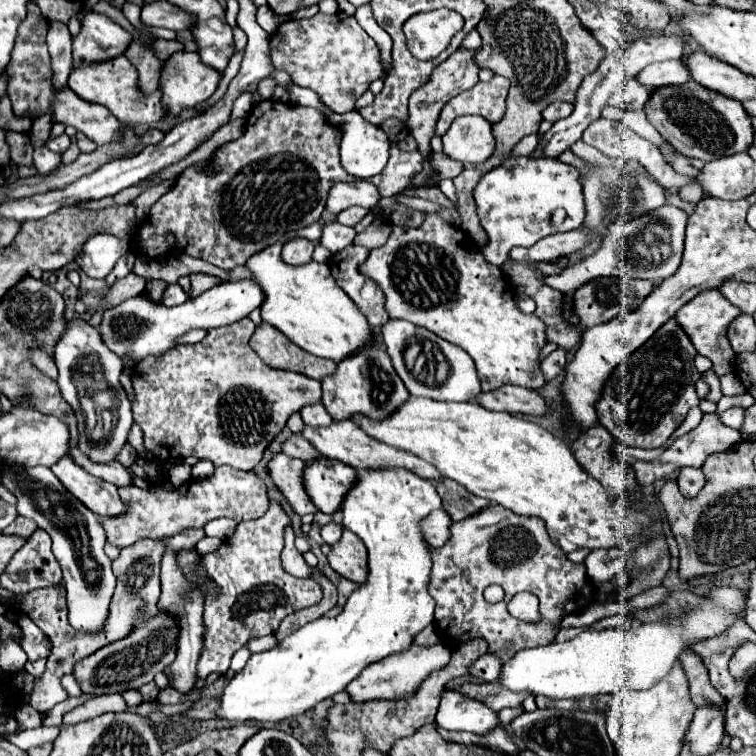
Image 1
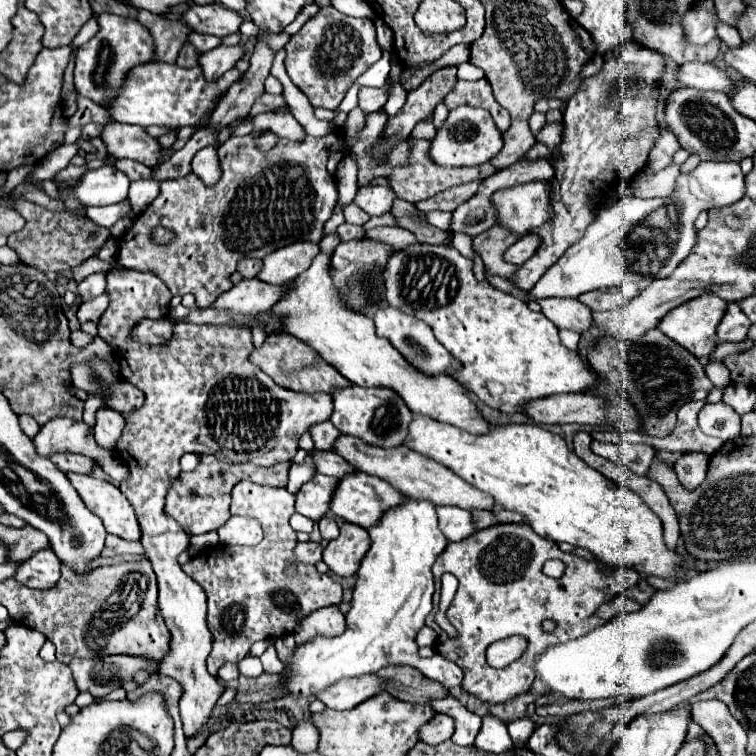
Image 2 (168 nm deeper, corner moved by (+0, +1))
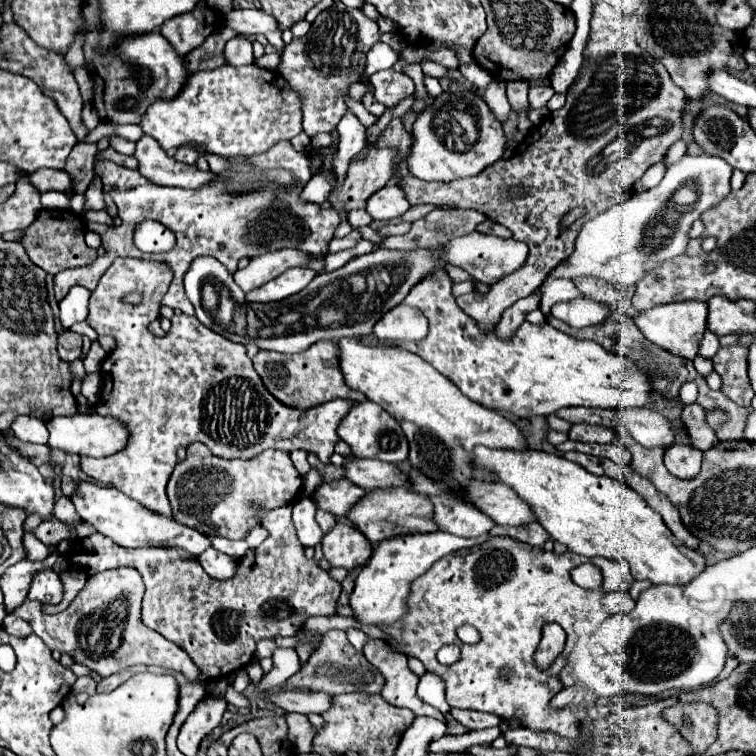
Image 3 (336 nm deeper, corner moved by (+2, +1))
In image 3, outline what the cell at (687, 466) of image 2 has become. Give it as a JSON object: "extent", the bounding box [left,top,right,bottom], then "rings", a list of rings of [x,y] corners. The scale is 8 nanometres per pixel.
{"extent":[665,444,701,478],"rings":[[[673,444],[665,450],[665,466],[677,478],[693,478],[701,470],[701,454],[691,444]]]}

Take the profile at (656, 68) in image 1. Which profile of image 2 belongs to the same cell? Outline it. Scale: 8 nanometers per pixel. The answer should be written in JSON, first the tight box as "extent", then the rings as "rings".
{"extent":[675,62,733,94],"rings":[[[685,62],[675,68],[675,76],[685,86],[699,90],[717,90],[729,94],[733,88],[733,80],[725,74],[725,70],[709,62]]]}

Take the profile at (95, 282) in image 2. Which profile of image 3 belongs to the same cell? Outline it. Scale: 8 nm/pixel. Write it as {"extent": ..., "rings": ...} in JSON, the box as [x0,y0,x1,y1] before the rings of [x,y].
{"extent":[59,288,89,330],"rings":[[[71,288],[71,292],[59,302],[61,314],[59,320],[65,330],[69,330],[75,322],[83,322],[87,318],[87,302],[89,302],[89,292],[87,288]]]}

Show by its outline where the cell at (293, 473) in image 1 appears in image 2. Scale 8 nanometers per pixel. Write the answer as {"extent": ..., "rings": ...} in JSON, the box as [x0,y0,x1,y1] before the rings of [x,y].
{"extent":[295,472,337,520],"rings":[[[315,472],[313,478],[305,482],[297,492],[297,504],[295,504],[297,512],[311,520],[321,520],[323,514],[329,510],[327,506],[335,486],[337,486],[337,478]]]}

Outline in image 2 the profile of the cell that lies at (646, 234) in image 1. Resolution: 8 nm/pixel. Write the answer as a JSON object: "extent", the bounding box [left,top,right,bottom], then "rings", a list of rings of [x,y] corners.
{"extent":[531,162,745,298],"rings":[[[701,162],[693,172],[681,174],[675,186],[675,192],[669,198],[635,198],[635,196],[623,196],[615,202],[611,202],[607,208],[599,212],[599,216],[591,222],[581,242],[573,244],[557,264],[553,264],[543,278],[533,286],[531,298],[547,298],[547,296],[565,296],[565,298],[577,298],[585,292],[597,290],[597,288],[613,288],[621,286],[623,282],[631,282],[639,276],[651,276],[651,278],[665,278],[669,276],[681,260],[691,252],[693,244],[697,242],[695,234],[695,218],[701,210],[709,208],[723,208],[729,206],[745,194],[745,174],[741,172],[739,162]]]}

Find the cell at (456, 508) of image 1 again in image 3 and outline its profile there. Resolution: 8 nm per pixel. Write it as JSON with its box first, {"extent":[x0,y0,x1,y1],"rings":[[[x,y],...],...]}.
{"extent":[491,524,551,546],"rings":[[[529,524],[523,528],[507,528],[507,526],[495,526],[491,530],[493,536],[509,536],[515,538],[519,542],[527,542],[527,544],[535,544],[535,546],[543,546],[551,536],[545,528],[541,528],[541,524]]]}

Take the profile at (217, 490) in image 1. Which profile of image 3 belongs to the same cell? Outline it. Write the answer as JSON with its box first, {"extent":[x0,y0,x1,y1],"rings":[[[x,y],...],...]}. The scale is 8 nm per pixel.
{"extent":[167,442,303,540],"rings":[[[201,442],[189,444],[187,458],[175,466],[167,484],[167,496],[169,496],[175,520],[179,520],[181,524],[189,528],[199,530],[205,536],[223,536],[229,540],[243,540],[251,528],[261,524],[257,508],[273,510],[283,504],[293,504],[295,500],[301,498],[301,492],[303,492],[303,478],[295,470],[287,452],[265,450],[259,456],[253,456],[251,460],[225,460],[215,456]]]}

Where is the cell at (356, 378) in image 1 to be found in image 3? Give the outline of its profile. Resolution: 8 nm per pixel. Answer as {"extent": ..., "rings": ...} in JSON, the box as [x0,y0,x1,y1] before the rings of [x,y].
{"extent":[339,400,407,464],"rings":[[[369,400],[365,402],[355,402],[351,412],[345,416],[345,420],[339,426],[339,436],[351,446],[351,452],[355,458],[375,458],[375,460],[385,460],[393,464],[401,464],[407,460],[407,438],[403,436],[403,430],[399,428],[399,422],[383,412],[379,404],[371,404]]]}

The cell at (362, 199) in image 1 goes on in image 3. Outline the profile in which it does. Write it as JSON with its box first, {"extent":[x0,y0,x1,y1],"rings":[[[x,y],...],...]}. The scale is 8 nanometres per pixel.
{"extent":[367,184,411,220],"rings":[[[387,184],[379,192],[375,192],[371,196],[371,200],[367,200],[367,212],[375,220],[393,220],[393,218],[399,218],[409,208],[411,208],[411,204],[407,202],[405,192],[399,186],[395,186],[395,184]]]}

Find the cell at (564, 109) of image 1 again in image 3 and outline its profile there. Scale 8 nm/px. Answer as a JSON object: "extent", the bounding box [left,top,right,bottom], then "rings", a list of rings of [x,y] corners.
{"extent":[529,86,555,108],"rings":[[[531,86],[529,88],[529,104],[531,104],[531,108],[543,108],[553,94],[555,94],[555,90],[551,86]]]}

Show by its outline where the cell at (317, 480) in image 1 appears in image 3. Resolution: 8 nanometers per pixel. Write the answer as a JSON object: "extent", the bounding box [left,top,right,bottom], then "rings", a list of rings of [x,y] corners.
{"extent":[349,488,439,540],"rings":[[[393,488],[393,490],[379,490],[379,492],[367,492],[355,508],[349,512],[349,520],[355,522],[355,526],[371,540],[387,540],[397,538],[405,534],[429,534],[439,530],[433,520],[433,504],[427,496],[405,490],[405,488]]]}

